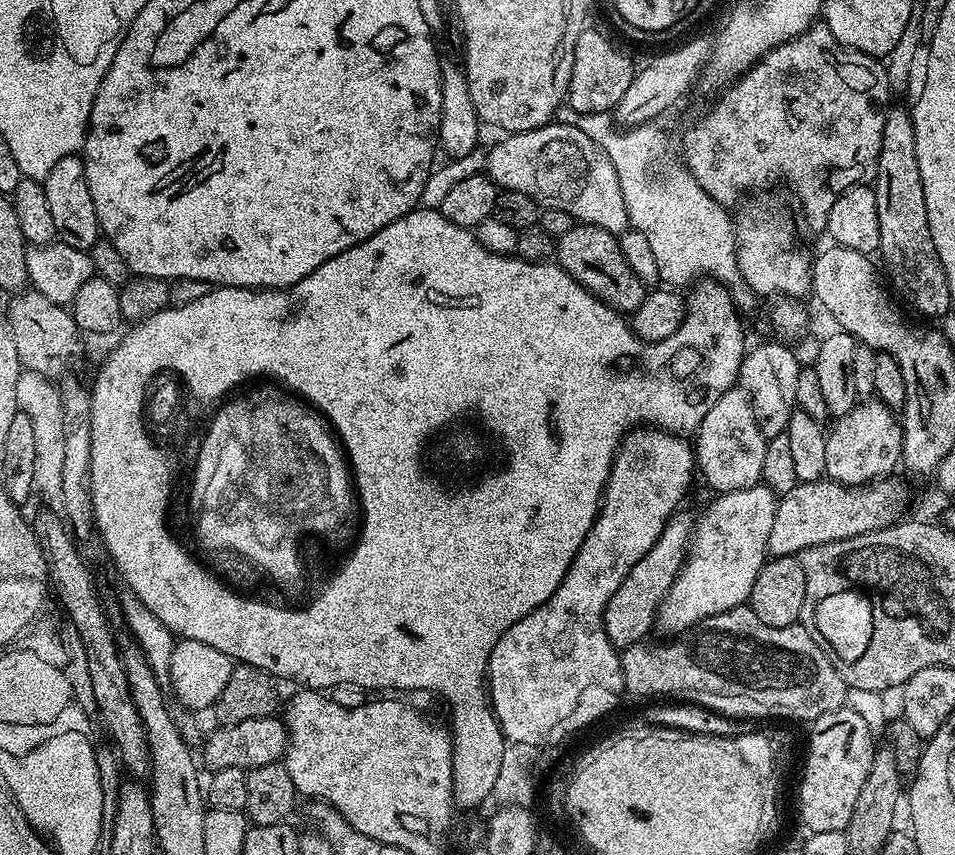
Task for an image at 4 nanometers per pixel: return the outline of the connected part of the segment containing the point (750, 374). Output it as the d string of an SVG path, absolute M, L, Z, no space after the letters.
M760 344L757 348L749 347L745 351L744 361L740 367L738 384L748 396L748 401L752 404L752 409L754 410L754 418L758 422L760 432L765 438L785 435L790 414L794 410L796 383L798 382L798 374L801 367L801 361L796 361L795 354L784 344Z

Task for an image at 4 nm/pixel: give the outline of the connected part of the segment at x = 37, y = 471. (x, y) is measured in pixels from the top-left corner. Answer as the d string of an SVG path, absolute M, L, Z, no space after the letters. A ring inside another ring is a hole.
M25 369L18 378L15 398L17 411L24 412L30 418L34 429L34 473L31 483L32 493L44 498L45 503L56 504L62 494L63 441L62 426L64 415L61 412L59 389L55 383L36 371Z

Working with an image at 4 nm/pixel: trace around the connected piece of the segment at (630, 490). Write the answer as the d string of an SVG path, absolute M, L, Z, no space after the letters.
M636 426L625 435L620 447L616 449L612 468L608 472L608 481L604 484L604 490L600 497L600 511L596 513L596 521L592 523L580 549L574 554L558 590L554 590L554 594L550 594L550 598L542 606L538 606L533 612L526 614L526 618L514 622L514 626L510 626L510 630L506 630L506 634L502 634L498 646L494 646L488 659L486 673L486 688L490 693L490 707L496 720L504 723L508 735L516 737L516 740L541 741L540 736L544 736L544 732L548 732L548 728L552 728L552 724L556 724L556 720L562 720L572 712L572 704L576 704L576 696L580 696L580 688L586 688L591 684L600 684L600 688L604 688L604 680L608 680L608 676L612 676L612 684L616 684L616 688L624 688L624 675L620 669L620 652L612 645L604 629L606 602L610 602L614 590L618 590L618 586L622 586L622 582L628 577L632 567L652 549L654 542L658 542L669 518L675 516L683 505L680 503L683 502L684 495L687 494L688 487L692 484L692 472L694 476L694 448L689 441L687 444L684 440L687 439L683 435L665 432L655 426Z

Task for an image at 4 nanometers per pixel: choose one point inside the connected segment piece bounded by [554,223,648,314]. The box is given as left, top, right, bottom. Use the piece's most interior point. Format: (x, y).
(592, 255)

